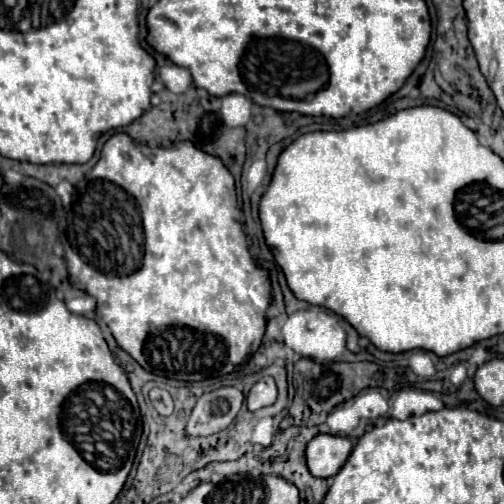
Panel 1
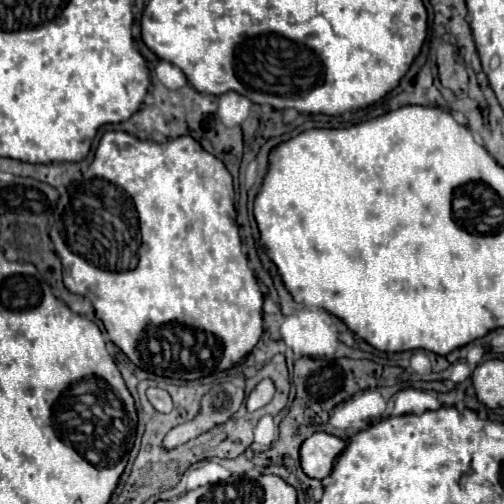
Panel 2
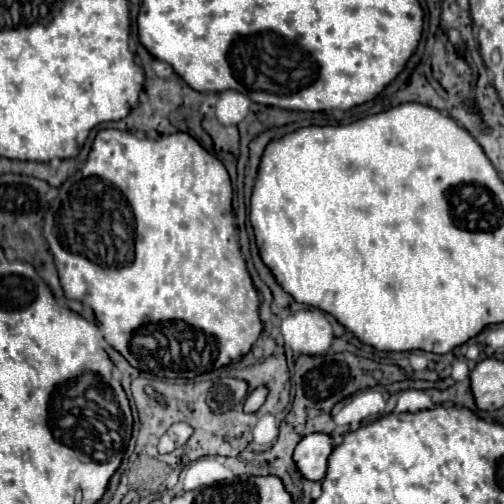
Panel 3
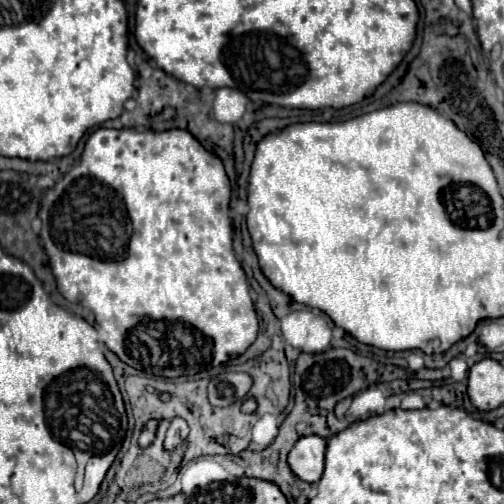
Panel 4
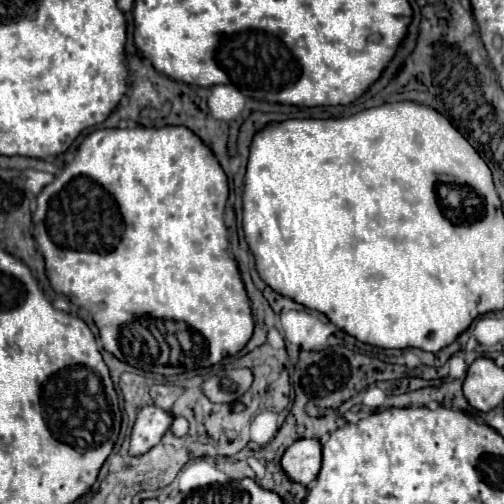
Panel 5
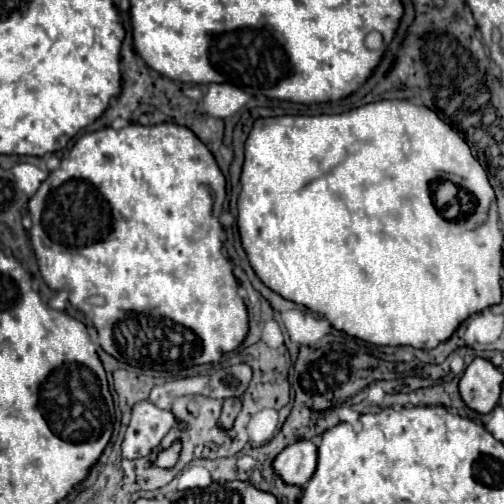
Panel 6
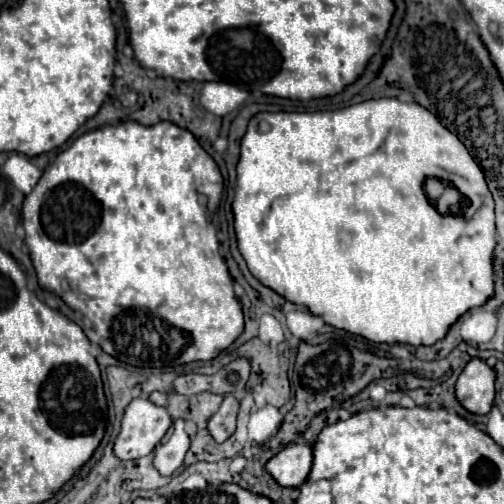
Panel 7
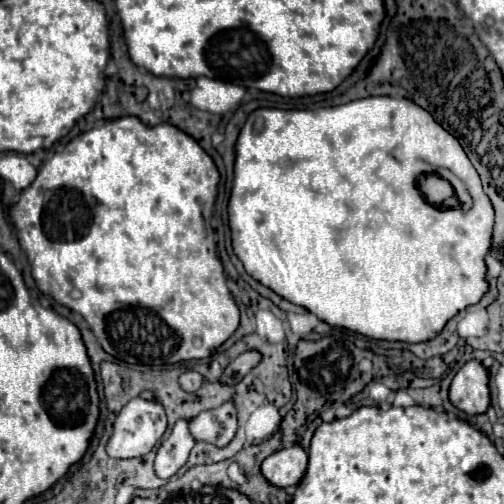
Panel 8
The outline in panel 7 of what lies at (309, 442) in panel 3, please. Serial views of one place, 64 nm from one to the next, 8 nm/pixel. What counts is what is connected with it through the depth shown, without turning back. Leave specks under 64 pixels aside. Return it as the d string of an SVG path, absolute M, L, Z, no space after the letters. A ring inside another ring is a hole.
M308 442L286 446L274 458L268 460L266 470L280 486L294 486L298 488L310 474L314 462L312 446Z

